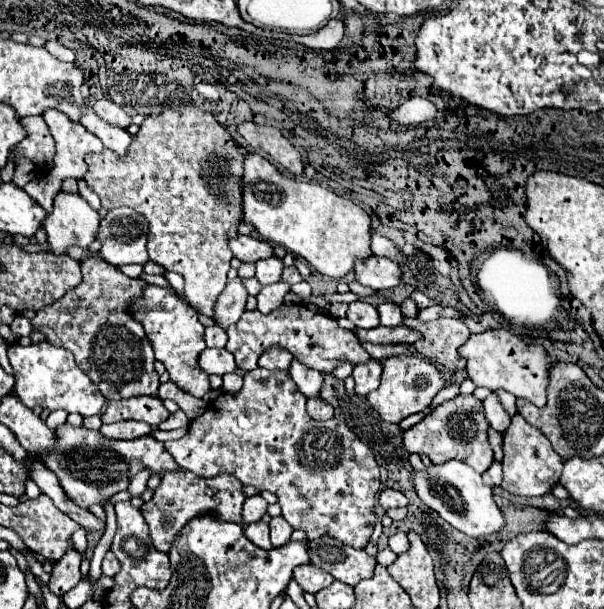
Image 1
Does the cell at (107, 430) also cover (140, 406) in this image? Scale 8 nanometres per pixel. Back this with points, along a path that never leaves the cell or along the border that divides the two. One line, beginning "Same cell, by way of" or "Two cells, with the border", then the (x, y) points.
Two cells, with the border (102, 424), (113, 424), (118, 423), (119, 421), (135, 420), (150, 423), (152, 426)

